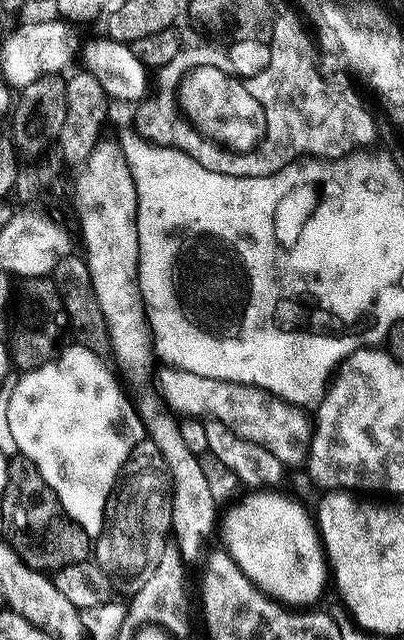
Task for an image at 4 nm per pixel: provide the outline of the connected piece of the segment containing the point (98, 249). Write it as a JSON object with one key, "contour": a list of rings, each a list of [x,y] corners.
{"contour":[[[100,140],[93,148],[89,160],[83,163],[81,173],[83,173],[83,175],[75,182],[75,210],[79,213],[79,226],[83,229],[83,242],[87,245],[85,257],[87,259],[89,272],[93,276],[93,292],[97,292],[97,304],[101,304],[101,312],[105,316],[107,327],[109,328],[111,354],[116,362],[114,362],[114,365],[118,367],[120,371],[131,370],[131,374],[135,374],[135,378],[143,378],[143,370],[153,370],[153,339],[151,335],[151,325],[147,322],[147,309],[143,306],[143,298],[139,291],[139,241],[137,240],[137,224],[135,223],[135,217],[137,216],[137,192],[133,184],[133,176],[127,168],[127,161],[123,155],[123,147],[115,140],[111,140],[111,142]]]}

